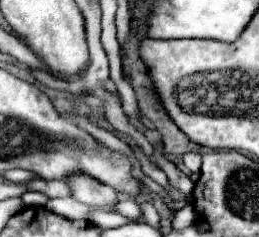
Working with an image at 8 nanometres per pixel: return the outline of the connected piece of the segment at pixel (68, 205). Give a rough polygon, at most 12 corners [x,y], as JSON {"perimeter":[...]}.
{"perimeter":[[57,198],[47,210],[73,220],[85,220],[91,210],[73,198]]}

